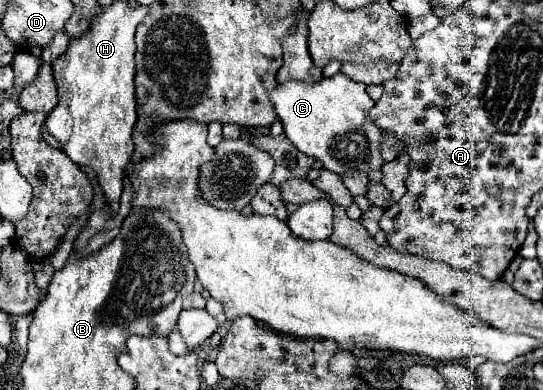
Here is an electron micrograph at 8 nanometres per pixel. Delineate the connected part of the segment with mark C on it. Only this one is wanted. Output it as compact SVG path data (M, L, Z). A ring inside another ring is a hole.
M338 73L324 77L318 83L282 83L270 93L270 97L290 143L298 151L318 159L324 169L338 175L346 175L348 171L360 171L366 175L370 169L382 169L382 131L370 119L374 101L366 93L364 83L352 81L344 73Z

